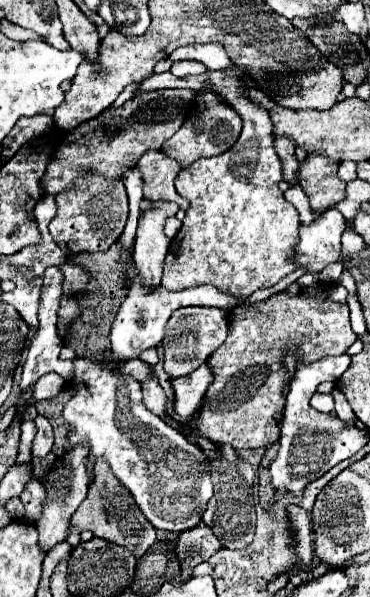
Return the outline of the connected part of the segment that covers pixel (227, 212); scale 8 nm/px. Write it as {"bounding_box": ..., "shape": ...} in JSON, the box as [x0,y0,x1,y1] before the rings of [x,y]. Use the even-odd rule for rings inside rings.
{"bounding_box":[140,66,300,298],"shape":[[[228,66],[220,72],[214,70],[214,72],[204,72],[198,76],[184,76],[184,78],[178,78],[170,72],[152,74],[142,82],[140,92],[160,90],[160,88],[192,88],[192,90],[212,88],[244,120],[242,134],[230,150],[226,150],[220,156],[196,160],[192,166],[182,168],[176,176],[176,190],[182,198],[190,202],[190,206],[186,210],[186,218],[180,232],[170,242],[170,250],[164,264],[162,286],[168,290],[184,290],[190,286],[212,284],[218,290],[232,294],[236,298],[248,298],[256,290],[278,284],[284,276],[296,270],[296,264],[292,262],[292,250],[298,242],[300,220],[298,220],[296,208],[290,202],[286,202],[282,190],[278,188],[278,182],[282,180],[282,162],[274,150],[274,126],[268,110],[250,102],[246,94],[248,72],[238,66]]]}

